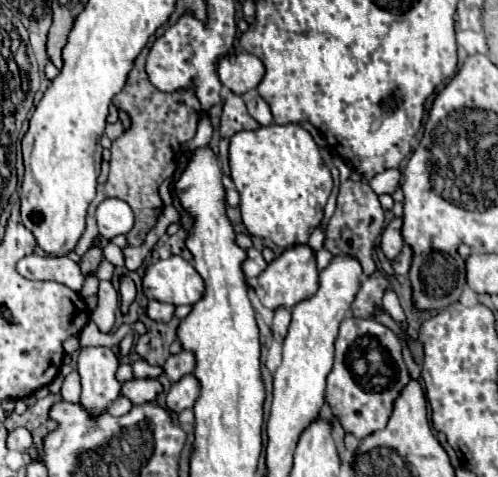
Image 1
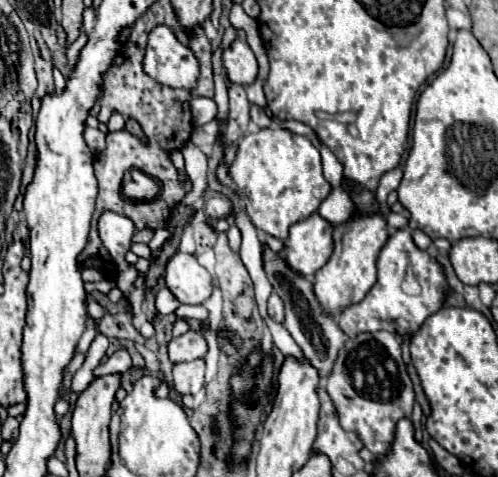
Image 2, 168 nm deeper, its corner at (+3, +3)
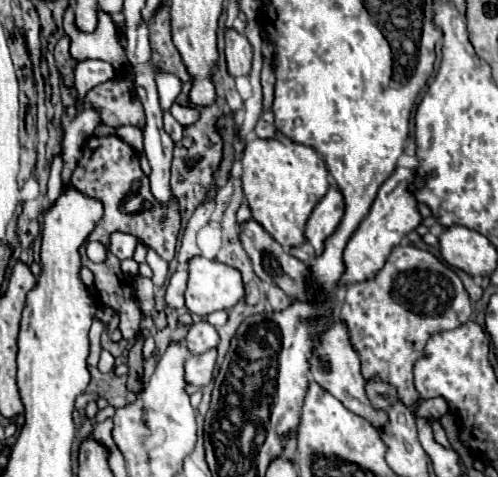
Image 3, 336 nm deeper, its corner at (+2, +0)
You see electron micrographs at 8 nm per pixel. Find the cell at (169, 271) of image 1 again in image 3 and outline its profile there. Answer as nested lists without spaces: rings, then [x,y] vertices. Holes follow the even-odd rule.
[[[194,257],[188,263],[188,273],[190,277],[188,277],[188,289],[186,289],[186,307],[188,311],[200,317],[206,317],[220,309],[230,309],[244,297],[242,275],[238,269],[230,265],[224,265],[220,261],[210,261],[204,257]]]

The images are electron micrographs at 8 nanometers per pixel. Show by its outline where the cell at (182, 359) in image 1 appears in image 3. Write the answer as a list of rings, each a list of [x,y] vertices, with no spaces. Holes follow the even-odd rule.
[[[206,319],[194,321],[188,335],[186,335],[186,347],[190,349],[190,353],[204,353],[212,347],[216,347],[220,341],[218,331],[214,325],[210,325]]]

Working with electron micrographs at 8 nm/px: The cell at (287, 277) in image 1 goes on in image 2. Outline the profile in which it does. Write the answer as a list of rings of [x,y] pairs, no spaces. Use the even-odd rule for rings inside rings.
[[[315,212],[289,228],[281,258],[289,264],[289,268],[293,268],[293,272],[301,272],[305,278],[313,276],[327,264],[333,252],[331,234],[333,228]]]

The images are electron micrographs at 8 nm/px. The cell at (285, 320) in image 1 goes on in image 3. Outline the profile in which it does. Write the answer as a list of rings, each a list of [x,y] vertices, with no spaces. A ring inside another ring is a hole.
[[[270,287],[268,289],[268,303],[272,305],[274,311],[284,311],[290,305],[290,297],[280,289],[280,287]]]

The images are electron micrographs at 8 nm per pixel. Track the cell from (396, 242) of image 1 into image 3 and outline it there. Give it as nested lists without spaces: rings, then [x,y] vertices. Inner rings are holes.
[[[396,245],[384,267],[372,279],[348,287],[336,319],[348,327],[350,345],[360,357],[364,379],[370,379],[370,375],[382,375],[386,383],[396,387],[396,397],[404,407],[412,409],[416,405],[412,415],[424,417],[432,423],[448,413],[448,403],[442,397],[422,399],[414,387],[412,367],[424,357],[432,333],[460,327],[470,315],[470,297],[460,277],[450,267],[424,249]]]

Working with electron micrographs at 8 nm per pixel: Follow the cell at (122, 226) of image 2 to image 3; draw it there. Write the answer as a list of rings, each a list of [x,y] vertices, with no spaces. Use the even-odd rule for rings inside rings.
[[[114,232],[110,237],[110,252],[118,259],[130,259],[136,251],[137,238],[128,233]]]

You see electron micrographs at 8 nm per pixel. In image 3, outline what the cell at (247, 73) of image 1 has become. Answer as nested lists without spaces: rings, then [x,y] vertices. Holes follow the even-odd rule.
[[[226,31],[226,63],[232,77],[248,75],[252,67],[252,45],[238,31]]]

